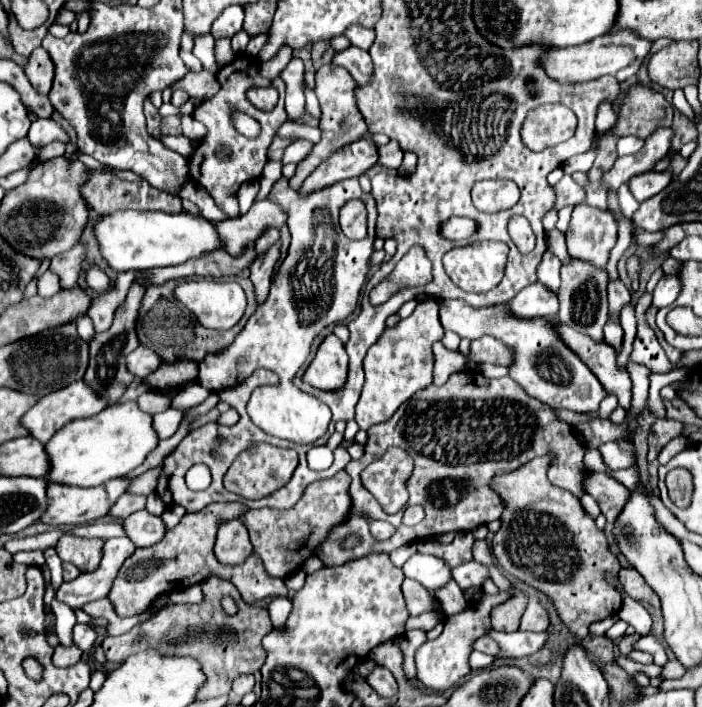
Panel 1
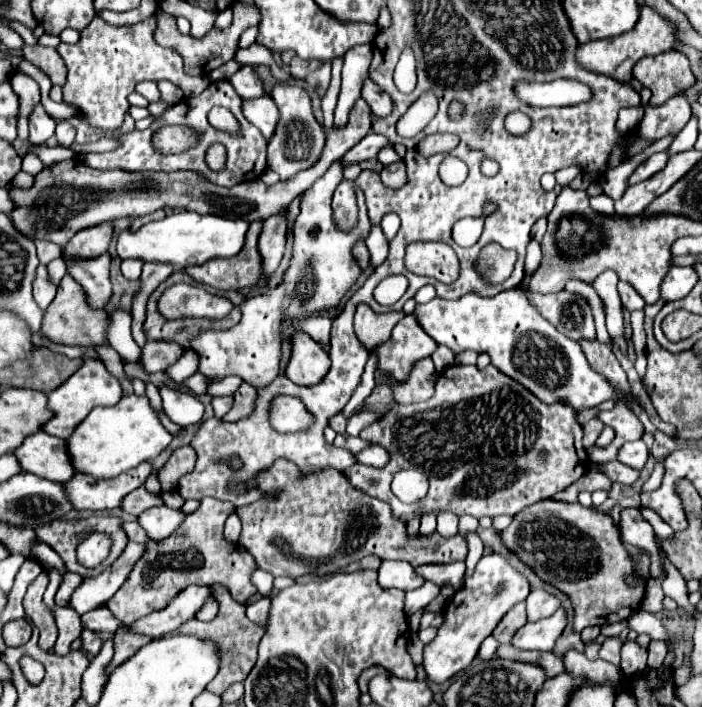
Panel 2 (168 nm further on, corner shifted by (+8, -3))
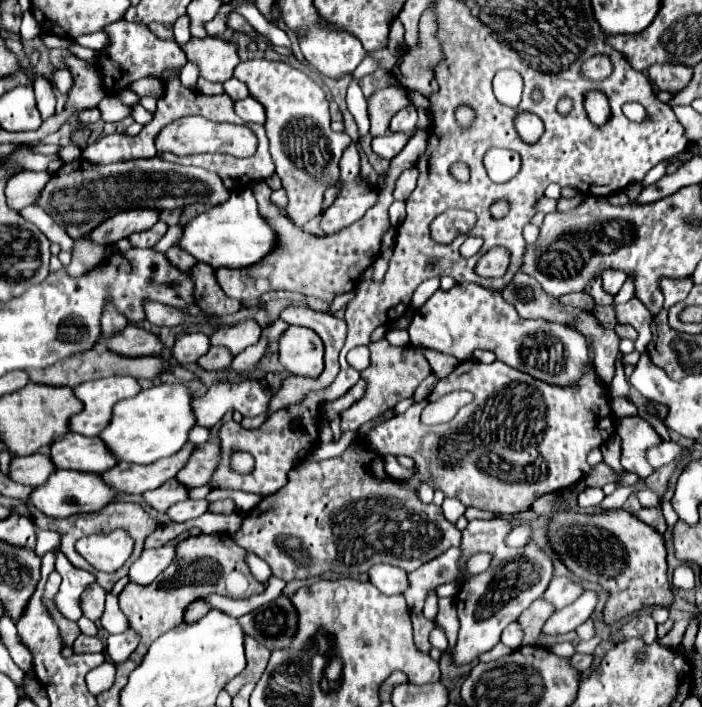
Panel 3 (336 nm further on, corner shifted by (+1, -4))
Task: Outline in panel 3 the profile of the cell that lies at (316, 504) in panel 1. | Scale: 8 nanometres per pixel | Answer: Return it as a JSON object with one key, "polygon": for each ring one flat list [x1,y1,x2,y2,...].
{"polygon":[[358,434,360,444,350,446,342,456,318,460,318,462,302,462,298,468,290,470,288,484,278,492,262,498,250,512,244,514,242,526,232,540,240,544,246,552,254,552,260,556,278,578,294,580,294,578,316,578,324,572,338,574,360,574,368,572,374,564,392,564,400,566,406,572,420,568,430,562,434,556,446,552,446,548,460,546,460,530,444,522,442,508,434,504,422,504,418,494,408,492,400,484,396,484,386,472,382,458,366,448,366,442]]}

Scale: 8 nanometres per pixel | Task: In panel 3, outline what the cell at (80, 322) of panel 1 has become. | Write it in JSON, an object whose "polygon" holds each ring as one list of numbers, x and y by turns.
{"polygon":[[110,376,78,384,74,394,84,404,84,410,70,418,70,432,82,436,98,436,110,422,112,406,124,398,136,396,138,392,140,384,132,376]]}

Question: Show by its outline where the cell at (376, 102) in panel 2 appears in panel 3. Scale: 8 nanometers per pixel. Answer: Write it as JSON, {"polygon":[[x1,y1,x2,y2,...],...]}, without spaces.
{"polygon":[[410,106,410,108,402,108,398,114,392,116,392,122,390,122,390,130,394,132,410,132,414,126,416,126,416,108]]}

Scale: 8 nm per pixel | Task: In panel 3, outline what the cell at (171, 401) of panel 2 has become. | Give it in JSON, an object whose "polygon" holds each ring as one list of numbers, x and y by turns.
{"polygon":[[244,380,240,384,216,384,204,396,192,396,192,412,198,426,212,428,228,410,238,410,242,416,258,416,268,402,270,394,256,380]]}

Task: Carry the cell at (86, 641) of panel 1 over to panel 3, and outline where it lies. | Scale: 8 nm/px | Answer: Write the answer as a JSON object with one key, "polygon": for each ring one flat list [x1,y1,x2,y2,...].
{"polygon":[[128,630,124,634,116,634,116,636,108,636,106,640,106,654,108,658,118,664,118,662,124,662,138,646,138,634]]}

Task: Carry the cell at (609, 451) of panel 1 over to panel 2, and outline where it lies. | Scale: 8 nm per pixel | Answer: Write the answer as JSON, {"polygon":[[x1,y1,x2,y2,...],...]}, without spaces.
{"polygon":[[637,441,637,443,625,443,623,449,617,455,617,461,625,463,625,465,637,469,637,471,641,471,645,467,647,459,649,459,649,449,641,441]]}

